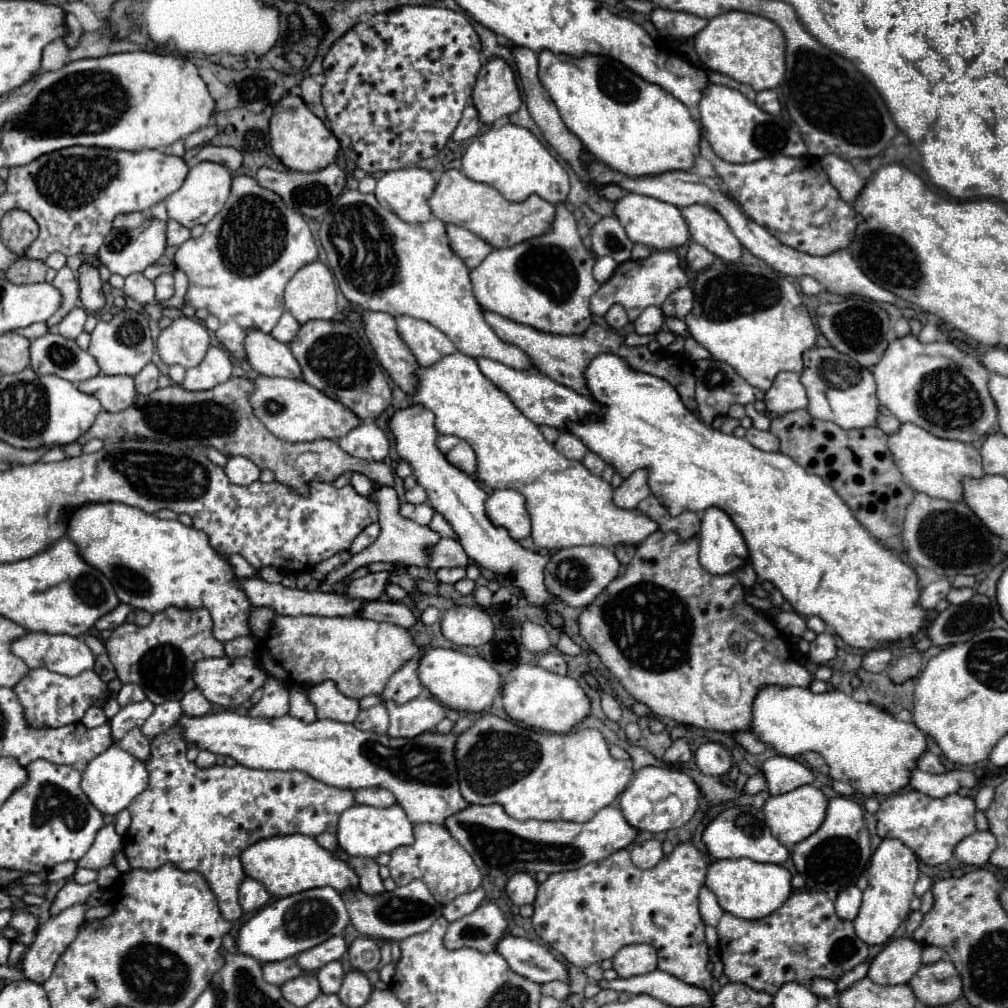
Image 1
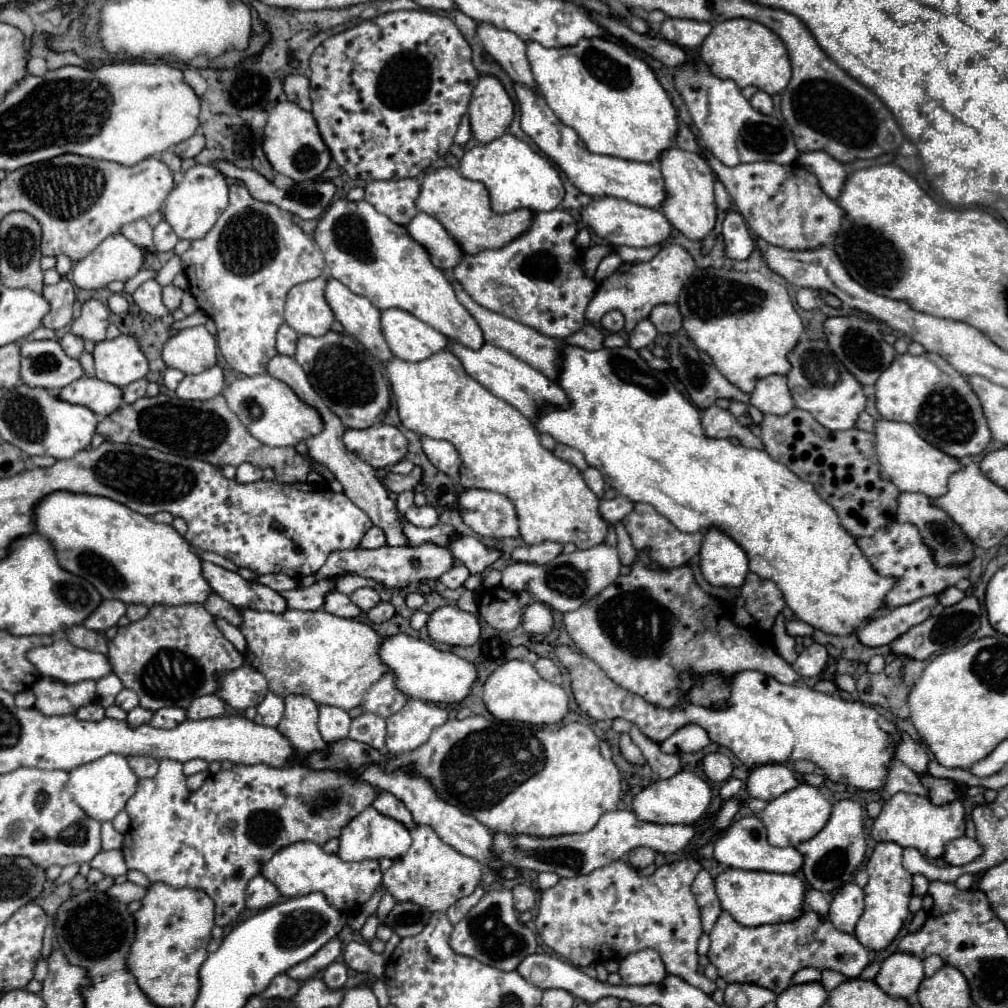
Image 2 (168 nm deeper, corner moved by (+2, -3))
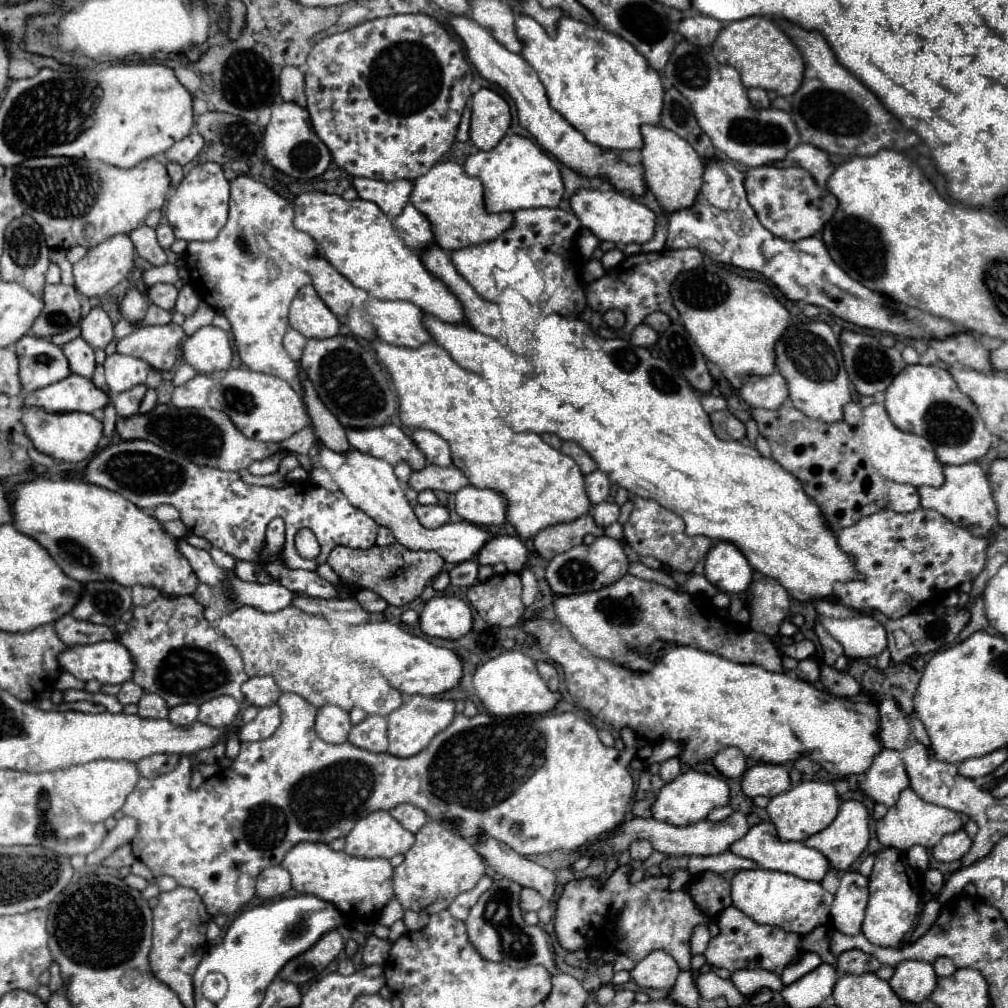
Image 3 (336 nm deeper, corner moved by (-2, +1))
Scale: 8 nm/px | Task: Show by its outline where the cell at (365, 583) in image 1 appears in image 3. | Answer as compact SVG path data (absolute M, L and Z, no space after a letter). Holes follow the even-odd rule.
M360 590L360 592L356 594L356 600L358 600L360 606L362 606L366 612L370 612L370 614L382 614L382 612L388 608L388 604L386 604L378 594L374 594L374 592L370 592L370 590Z

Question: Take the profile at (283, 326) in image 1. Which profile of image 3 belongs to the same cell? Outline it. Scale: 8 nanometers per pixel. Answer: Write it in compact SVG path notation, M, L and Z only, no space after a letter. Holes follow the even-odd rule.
M290 328L286 332L286 336L284 336L284 348L286 348L286 352L290 354L290 358L294 362L300 362L300 354L302 354L304 346L306 346L306 338L300 332L296 332L296 330Z

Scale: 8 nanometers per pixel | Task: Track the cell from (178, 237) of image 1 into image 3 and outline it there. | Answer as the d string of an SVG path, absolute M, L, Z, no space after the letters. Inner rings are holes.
M162 222L162 224L156 228L156 234L158 234L158 244L160 244L162 248L168 248L168 246L176 240L172 228L170 228L166 222Z

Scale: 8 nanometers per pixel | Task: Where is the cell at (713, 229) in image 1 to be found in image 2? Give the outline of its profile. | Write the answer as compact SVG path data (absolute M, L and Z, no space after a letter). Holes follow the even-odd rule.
M676 146L662 152L660 170L666 182L668 198L662 204L664 216L670 220L674 228L678 228L688 240L702 242L708 232L716 226L716 198L714 198L714 174L704 162L704 158L696 152L684 152Z

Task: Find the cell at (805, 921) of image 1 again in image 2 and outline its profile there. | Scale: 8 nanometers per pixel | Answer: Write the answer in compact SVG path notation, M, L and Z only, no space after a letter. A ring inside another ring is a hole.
M812 910L802 912L796 920L764 924L764 926L742 926L728 912L722 912L718 922L710 932L710 962L718 968L720 978L728 984L748 982L764 986L774 994L784 992L798 970L816 968L816 970L834 970L846 978L858 978L860 972L868 966L868 950L852 934L844 934L832 926L832 922Z

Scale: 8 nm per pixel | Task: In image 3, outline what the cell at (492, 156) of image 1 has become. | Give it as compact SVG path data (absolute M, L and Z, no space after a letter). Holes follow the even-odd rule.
M504 136L500 144L488 152L474 152L464 170L484 186L484 206L488 212L516 212L522 208L558 208L564 186L558 164L530 138Z

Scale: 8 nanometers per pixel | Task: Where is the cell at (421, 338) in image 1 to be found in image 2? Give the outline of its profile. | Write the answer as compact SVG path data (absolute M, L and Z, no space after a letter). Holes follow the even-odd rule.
M390 308L382 312L382 332L392 354L406 362L420 362L448 348L448 338L410 312Z

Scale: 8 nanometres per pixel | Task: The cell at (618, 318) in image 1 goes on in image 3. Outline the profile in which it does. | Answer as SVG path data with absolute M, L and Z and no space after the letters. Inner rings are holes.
M608 310L602 314L602 318L612 330L620 330L624 326L624 314L620 310Z

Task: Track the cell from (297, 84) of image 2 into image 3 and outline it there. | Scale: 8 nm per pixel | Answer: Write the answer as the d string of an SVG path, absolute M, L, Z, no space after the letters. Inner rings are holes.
M284 66L280 74L280 96L286 102L296 102L300 106L306 106L304 96L304 72L296 66Z

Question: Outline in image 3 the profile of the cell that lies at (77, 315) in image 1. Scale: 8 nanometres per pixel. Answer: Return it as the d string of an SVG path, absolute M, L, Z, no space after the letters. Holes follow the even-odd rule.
M76 338L76 340L68 342L62 350L64 350L64 356L68 358L72 374L80 374L80 376L92 378L94 368L96 368L94 350L84 338Z

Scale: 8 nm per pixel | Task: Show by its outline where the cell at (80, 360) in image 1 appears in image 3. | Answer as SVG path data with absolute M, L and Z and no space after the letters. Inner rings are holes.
M26 334L14 344L14 350L18 354L18 374L24 392L34 392L70 376L70 366L62 348L48 338Z

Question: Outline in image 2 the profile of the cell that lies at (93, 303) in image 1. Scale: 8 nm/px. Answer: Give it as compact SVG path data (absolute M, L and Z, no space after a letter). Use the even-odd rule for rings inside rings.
M86 300L82 304L82 314L78 320L72 322L72 332L78 334L80 338L100 342L106 338L106 326L108 326L108 306L102 304L100 300Z

